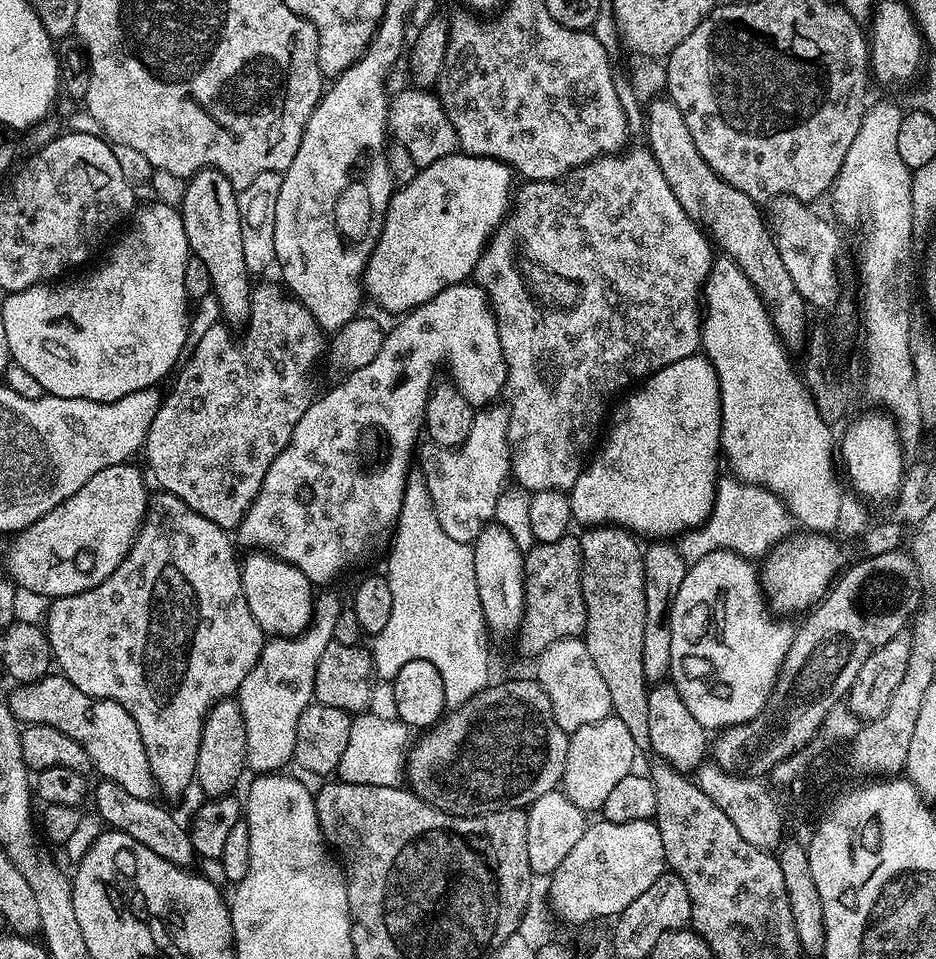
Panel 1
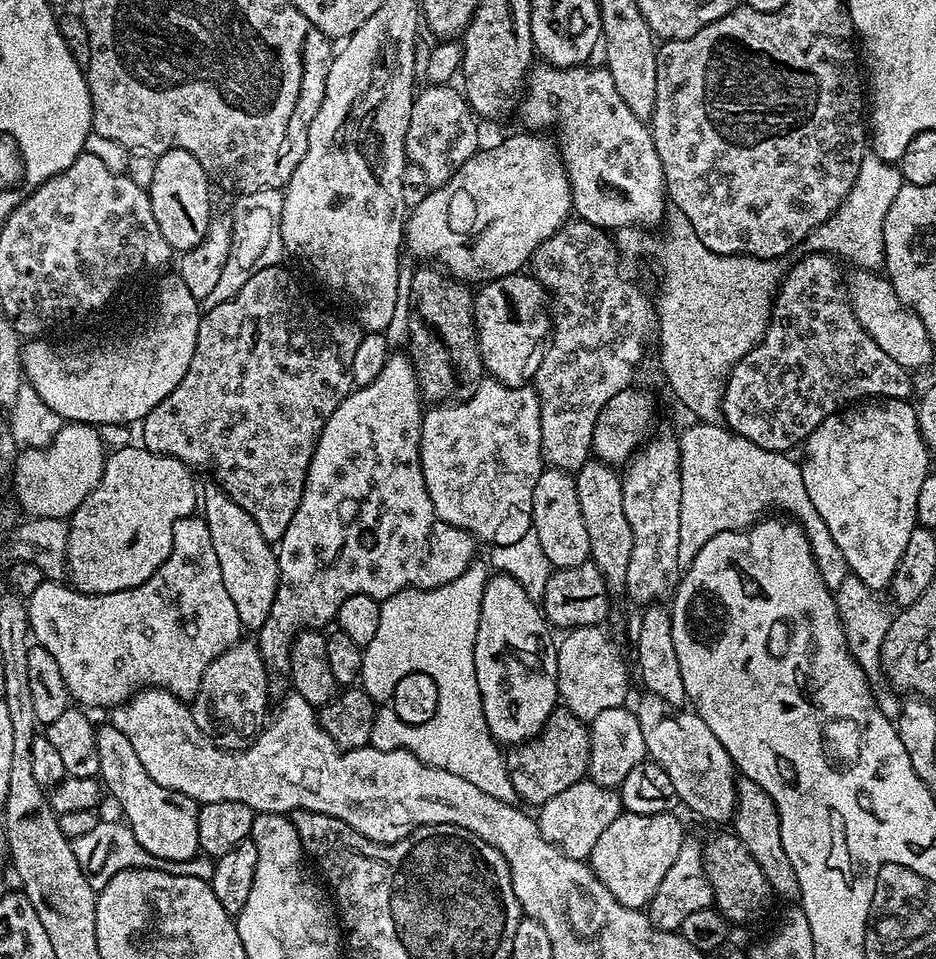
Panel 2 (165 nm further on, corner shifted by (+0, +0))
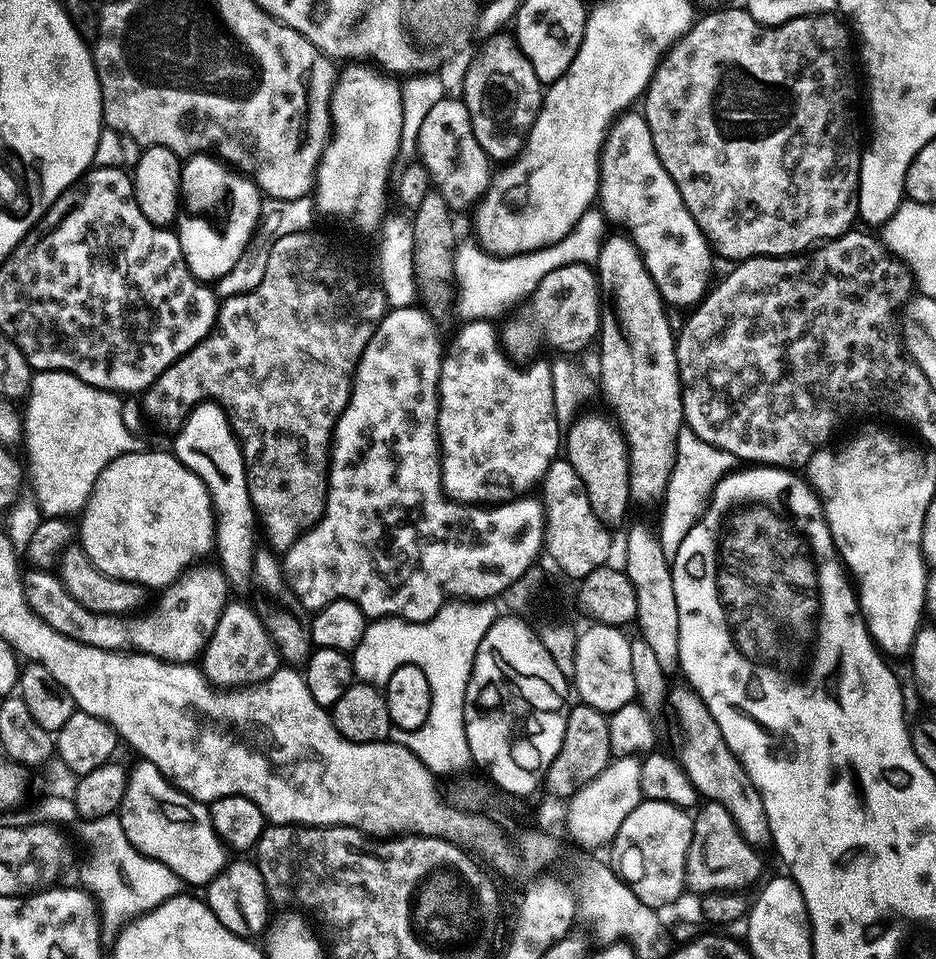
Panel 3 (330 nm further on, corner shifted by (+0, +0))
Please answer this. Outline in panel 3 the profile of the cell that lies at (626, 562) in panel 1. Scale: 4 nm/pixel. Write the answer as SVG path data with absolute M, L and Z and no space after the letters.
M577 415L567 425L566 435L562 440L563 455L574 466L582 486L586 486L586 498L590 498L590 510L598 514L604 524L615 526L624 520L628 504L633 503L630 494L630 470L628 469L628 447L620 426L615 419L604 416Z

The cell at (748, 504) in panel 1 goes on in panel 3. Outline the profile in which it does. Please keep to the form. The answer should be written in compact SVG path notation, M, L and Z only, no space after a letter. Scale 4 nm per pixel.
M686 426L681 428L676 439L676 457L672 463L672 473L668 478L662 497L664 509L660 512L658 535L662 542L662 554L670 561L678 554L678 546L682 546L682 538L696 524L696 520L704 512L708 497L711 496L716 483L723 476L733 471L734 457L718 446L710 446L702 442Z

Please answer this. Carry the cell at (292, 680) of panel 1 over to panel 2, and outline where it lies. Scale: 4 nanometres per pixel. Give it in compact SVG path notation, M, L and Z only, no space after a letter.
M392 354L388 356L381 366L380 372L372 381L353 387L352 391L348 393L348 397L338 406L338 410L334 410L334 414L330 414L316 443L316 449L306 474L302 498L298 502L298 510L294 510L294 518L290 518L290 526L286 526L286 534L282 534L282 538L278 542L278 551L276 552L278 574L280 575L278 590L274 594L274 602L270 606L264 625L258 630L262 662L270 674L287 673L288 651L292 648L292 639L296 636L298 629L320 630L323 629L323 624L331 625L336 619L342 602L346 602L348 596L366 594L370 598L382 602L407 588L437 588L458 578L458 574L465 572L469 564L477 559L478 541L476 537L466 530L458 530L454 526L442 522L442 518L438 518L438 514L434 510L434 502L430 502L430 494L426 490L426 478L422 478L422 466L420 465L420 427L424 417L420 404L422 405L422 397L411 359L407 355L395 356Z

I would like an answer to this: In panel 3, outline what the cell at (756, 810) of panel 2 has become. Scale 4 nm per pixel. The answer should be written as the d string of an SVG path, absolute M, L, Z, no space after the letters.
M680 682L677 688L672 686L667 689L667 700L668 712L672 715L671 751L682 770L686 770L697 793L705 801L726 806L746 842L757 846L767 845L772 835L770 822L766 818L766 806L762 806L762 798L754 782L750 782L750 774L746 774L740 759L732 753L730 746L726 746L726 738L722 738L722 730L718 730L714 714L706 710L706 702L702 702L698 693L684 682Z

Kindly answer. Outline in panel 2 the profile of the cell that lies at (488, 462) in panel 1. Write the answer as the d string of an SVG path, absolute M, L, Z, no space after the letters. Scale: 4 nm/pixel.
M485 378L474 390L474 394L465 400L455 402L436 402L427 409L422 418L420 427L420 465L422 466L422 478L426 478L426 490L430 494L430 502L434 502L434 510L442 522L454 526L458 530L466 530L477 541L490 544L490 546L509 546L510 543L518 541L518 538L532 528L532 503L534 502L534 486L538 483L540 473L546 465L542 455L542 426L540 425L540 400L536 396L535 387L525 386L522 388L511 388L502 382L491 378Z

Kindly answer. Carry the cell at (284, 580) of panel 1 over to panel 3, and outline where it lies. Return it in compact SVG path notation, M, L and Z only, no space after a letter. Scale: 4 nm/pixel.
M205 402L197 404L189 412L175 436L174 454L205 483L212 499L212 510L216 513L214 552L215 555L220 555L218 568L233 589L249 587L252 578L252 558L258 547L252 530L257 529L258 517L246 482L240 442L232 430L232 423L228 421L228 415L219 404Z

